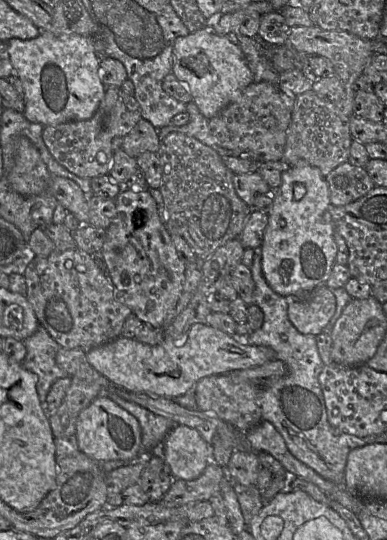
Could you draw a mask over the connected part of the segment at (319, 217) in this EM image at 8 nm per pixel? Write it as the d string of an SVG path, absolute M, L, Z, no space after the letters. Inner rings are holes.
M311 165L291 166L282 173L282 183L272 191L273 206L262 242L262 271L274 292L285 297L302 297L315 287L326 284L336 263L337 245L334 238L333 220L329 213L330 193L325 176Z

